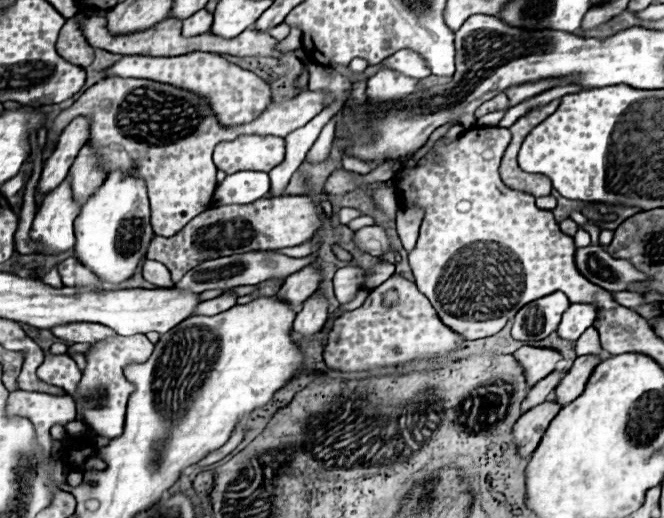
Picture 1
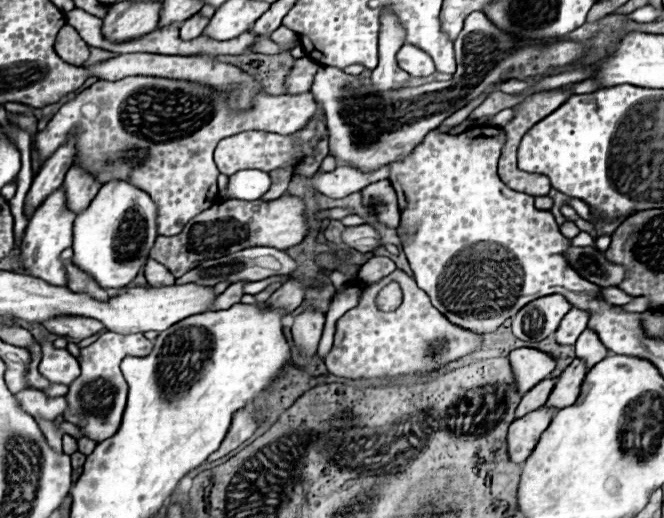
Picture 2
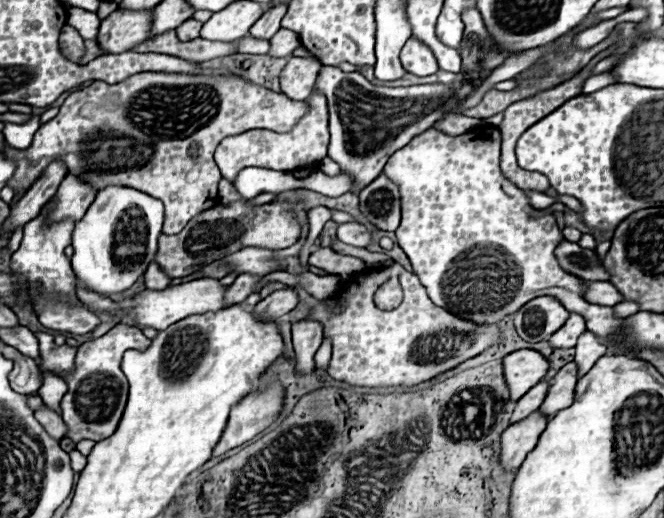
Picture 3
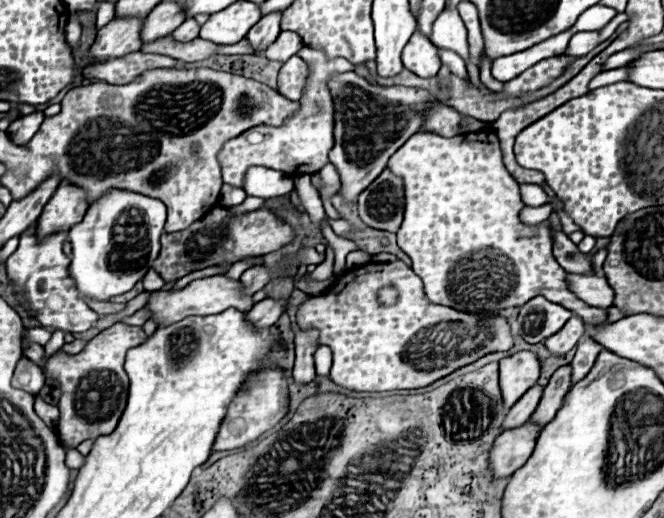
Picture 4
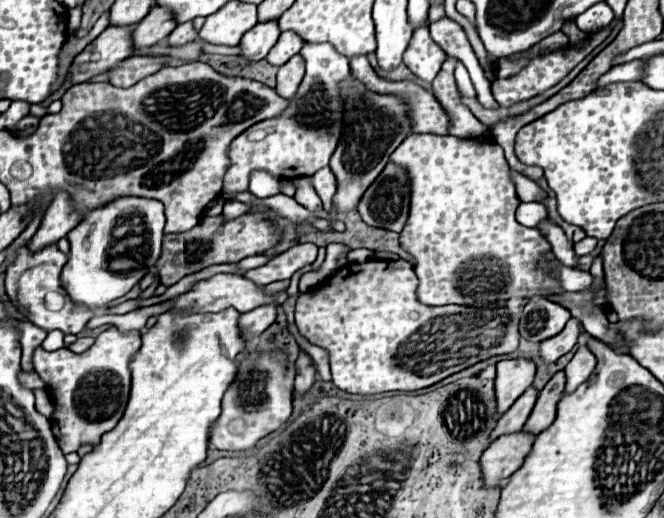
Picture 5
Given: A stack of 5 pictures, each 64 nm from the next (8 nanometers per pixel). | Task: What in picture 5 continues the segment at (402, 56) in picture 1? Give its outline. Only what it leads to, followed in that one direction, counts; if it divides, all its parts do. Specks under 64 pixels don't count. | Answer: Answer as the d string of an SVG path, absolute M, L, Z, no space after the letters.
M416 28L414 36L404 52L404 64L412 70L412 74L424 82L432 82L446 60L446 52L432 40L430 30Z

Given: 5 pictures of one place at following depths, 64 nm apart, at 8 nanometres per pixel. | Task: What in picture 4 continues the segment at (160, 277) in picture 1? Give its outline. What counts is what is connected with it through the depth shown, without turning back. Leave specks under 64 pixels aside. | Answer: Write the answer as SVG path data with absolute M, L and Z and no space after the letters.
M148 270L148 274L144 276L144 280L142 280L142 284L144 284L144 290L150 290L150 292L156 292L156 290L160 290L162 286L164 286L164 280L160 278L160 274L156 272L156 270Z

